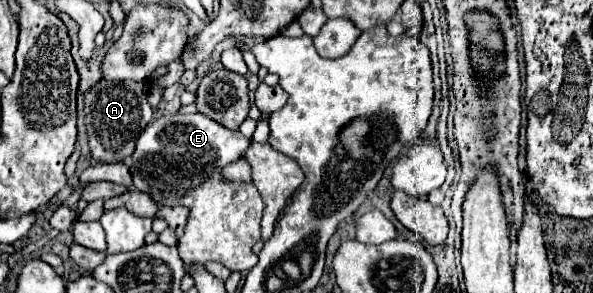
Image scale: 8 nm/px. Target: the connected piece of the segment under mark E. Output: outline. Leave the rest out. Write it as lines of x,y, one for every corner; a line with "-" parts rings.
170,114
160,116
154,122
150,122
142,134
136,140
136,150
132,154
132,178
134,188
148,192
158,204
164,206
188,206
190,218
186,224
184,236
178,240
178,254
184,260
184,266
190,268
194,264
204,266
206,262
220,262
232,272
244,272
250,270
256,264
256,254
252,252
252,246
260,240
260,220
264,202
254,188
254,184
238,184
238,182
224,182
220,178
222,166
226,166
232,160
238,160
244,150
250,146
250,140
244,138
240,132
230,132
222,124
206,118
204,114

